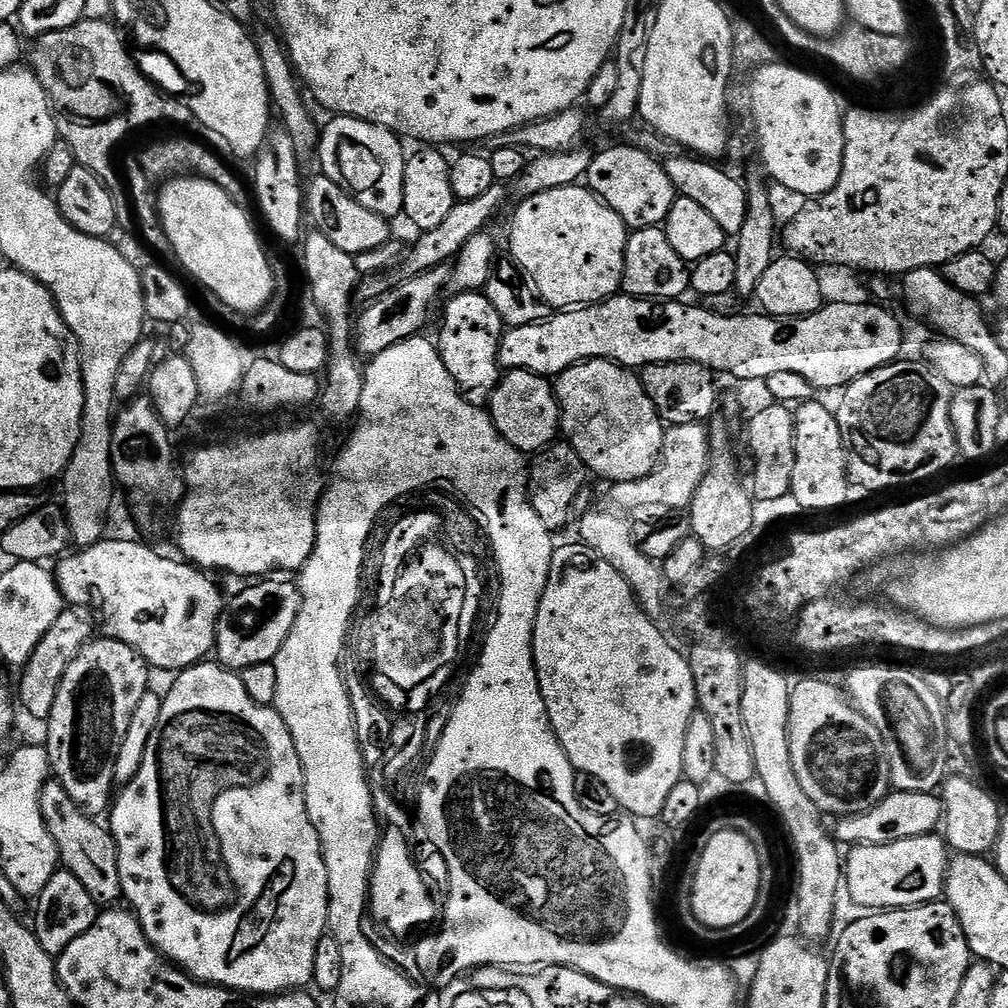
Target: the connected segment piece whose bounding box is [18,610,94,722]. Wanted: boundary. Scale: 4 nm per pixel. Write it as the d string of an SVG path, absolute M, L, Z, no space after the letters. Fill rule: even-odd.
M65 610L61 616L56 619L54 626L46 630L42 642L34 650L34 654L24 665L20 676L20 692L18 688L18 704L21 709L24 708L40 722L47 721L50 710L54 710L54 698L58 694L58 686L74 658L93 639L94 632L88 625L87 615L81 614L76 610Z

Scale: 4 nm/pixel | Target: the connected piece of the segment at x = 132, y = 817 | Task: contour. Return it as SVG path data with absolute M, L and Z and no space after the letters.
M201 662L193 668L185 668L173 680L176 681L172 689L163 693L162 714L158 714L158 726L154 726L154 734L150 734L142 766L138 774L119 789L110 808L110 831L116 843L123 899L132 903L131 911L152 947L193 980L253 996L274 996L307 989L314 974L314 950L318 950L318 942L325 936L328 926L328 871L316 827L312 825L306 806L306 778L294 738L275 707L255 704L250 694L246 694L239 674L219 662Z

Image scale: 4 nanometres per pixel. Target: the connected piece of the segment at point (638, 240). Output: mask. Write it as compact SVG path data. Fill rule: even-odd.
M663 227L637 228L628 237L626 254L624 255L624 282L623 291L637 300L655 300L657 302L676 302L680 296L692 287L692 274L689 261L684 260L674 246L670 246L670 238L666 238Z

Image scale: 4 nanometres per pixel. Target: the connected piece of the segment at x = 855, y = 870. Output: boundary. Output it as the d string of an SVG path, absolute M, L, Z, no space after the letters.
M929 834L918 838L906 838L902 842L890 842L882 846L857 844L847 853L842 876L846 881L846 896L860 910L891 910L893 908L919 908L922 904L939 901L944 896L944 880L948 877L950 849L940 834Z

